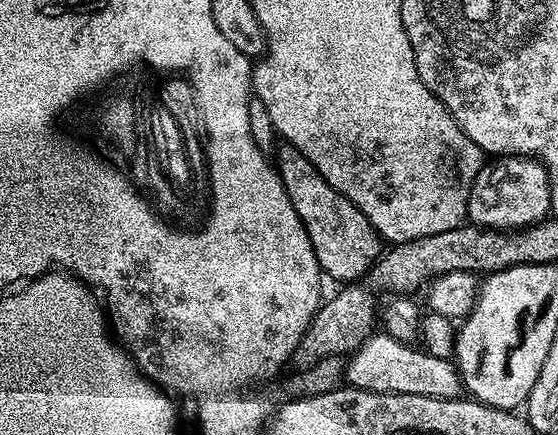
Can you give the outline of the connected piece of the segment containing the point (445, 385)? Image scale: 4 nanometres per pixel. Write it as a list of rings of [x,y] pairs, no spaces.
[[[374,333],[350,356],[343,379],[348,386],[358,387],[375,393],[396,395],[418,395],[436,399],[460,399],[463,395],[461,374],[453,359],[440,359],[424,349],[408,343],[401,343],[395,337]]]

